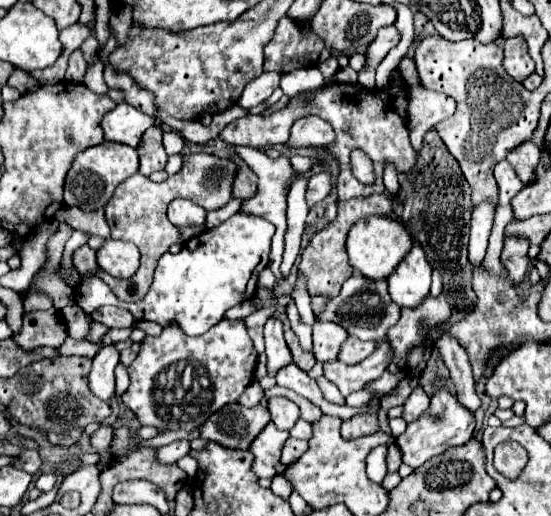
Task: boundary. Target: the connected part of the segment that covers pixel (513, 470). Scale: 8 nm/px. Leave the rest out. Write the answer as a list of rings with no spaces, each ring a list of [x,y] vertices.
[[[504,442],[494,450],[494,468],[508,478],[520,476],[526,462],[528,462],[528,454],[516,442]]]

